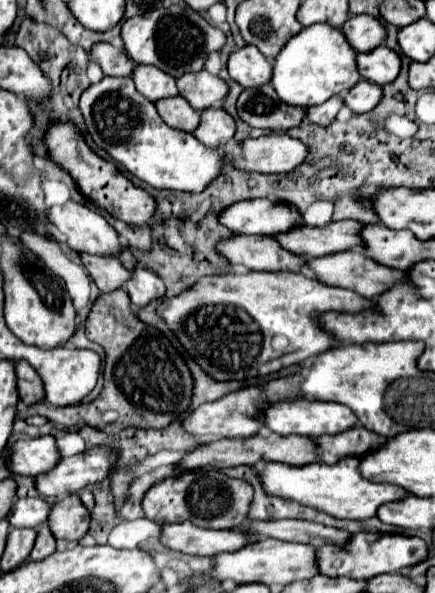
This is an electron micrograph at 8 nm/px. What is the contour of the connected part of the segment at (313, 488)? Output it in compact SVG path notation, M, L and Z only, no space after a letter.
M345 457L337 465L325 465L325 463L311 463L305 467L289 467L281 463L261 463L255 467L259 473L259 479L263 483L263 489L269 495L295 499L303 505L311 505L315 509L321 509L333 517L341 519L357 519L365 521L375 517L377 509L391 501L401 501L407 491L389 485L389 483L373 483L365 477L361 477L359 471L359 457Z

